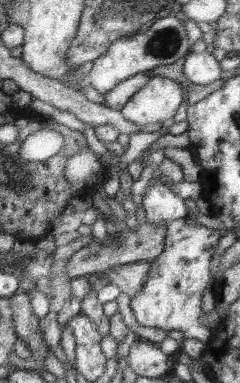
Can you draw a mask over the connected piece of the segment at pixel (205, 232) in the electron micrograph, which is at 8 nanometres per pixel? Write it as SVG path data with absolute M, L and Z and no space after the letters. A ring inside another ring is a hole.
M187 218L166 223L167 232L163 240L163 252L153 261L149 262L150 269L148 279L142 289L133 294L130 307L134 312L134 318L142 326L147 328L161 328L161 330L181 330L184 338L196 338L201 342L209 344L211 333L205 326L199 324L199 316L203 314L201 310L201 298L205 288L209 286L214 273L213 256L218 250L218 243L221 237L218 231L207 228L201 223L189 224Z

